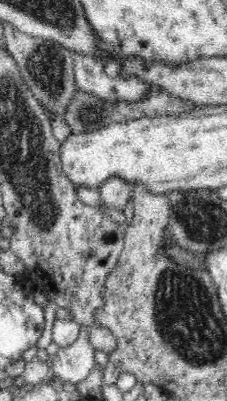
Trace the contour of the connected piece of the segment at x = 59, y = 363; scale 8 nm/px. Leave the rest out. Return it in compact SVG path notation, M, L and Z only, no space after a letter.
M81 326L74 343L49 356L54 377L74 385L84 381L95 368L94 350L86 326Z

